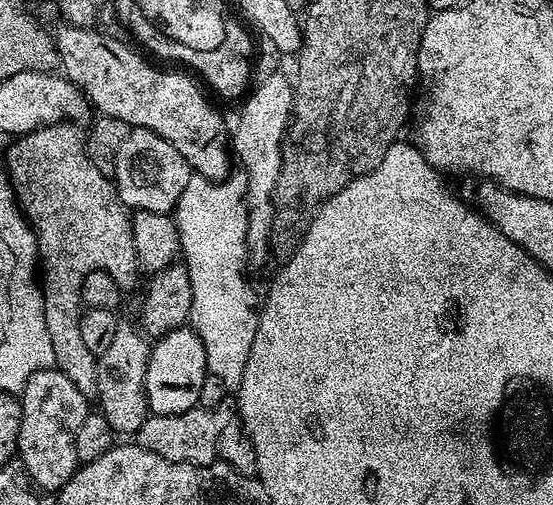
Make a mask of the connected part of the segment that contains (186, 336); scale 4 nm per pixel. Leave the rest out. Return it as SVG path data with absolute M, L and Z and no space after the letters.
M184 327L169 331L151 345L151 354L145 375L147 407L154 415L178 415L198 406L201 383L207 376L205 347L194 329Z

